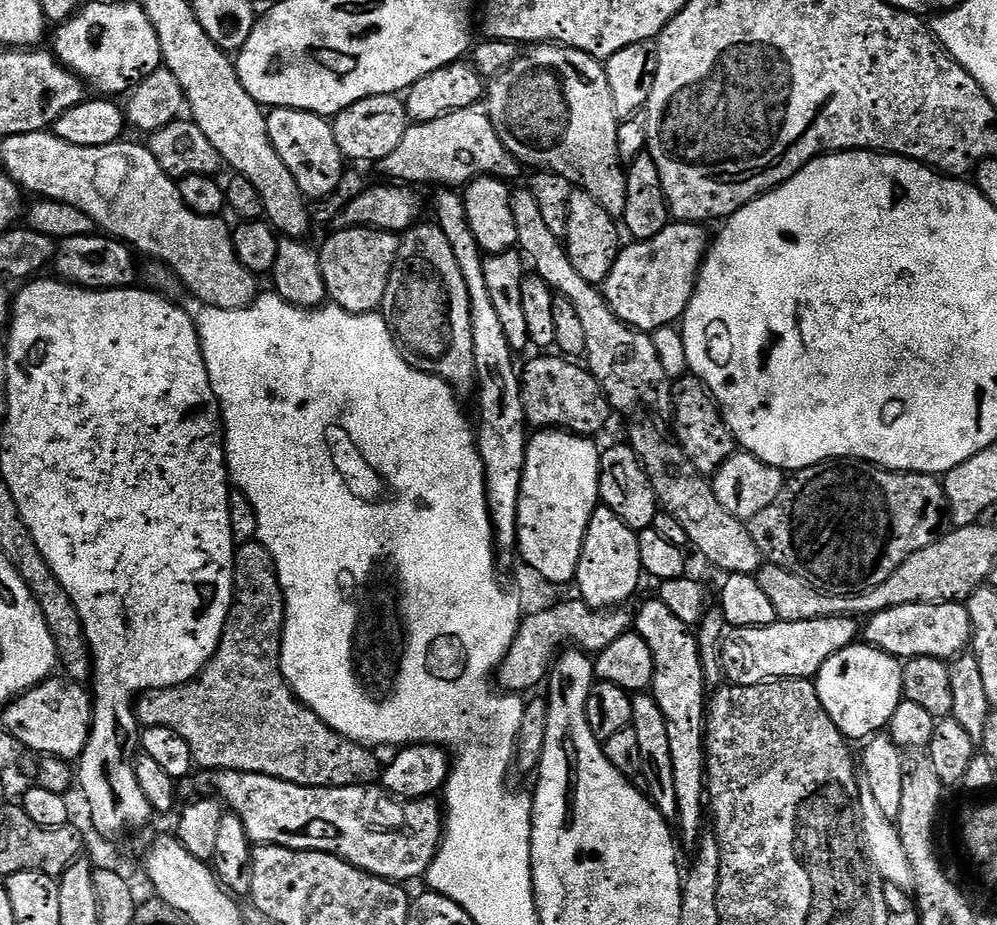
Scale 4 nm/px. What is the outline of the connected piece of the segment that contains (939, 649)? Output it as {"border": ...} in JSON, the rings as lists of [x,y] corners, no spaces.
{"border":[[[960,602],[894,606],[867,617],[862,636],[872,647],[881,648],[901,662],[919,656],[951,661],[971,645],[972,623],[967,607]]]}

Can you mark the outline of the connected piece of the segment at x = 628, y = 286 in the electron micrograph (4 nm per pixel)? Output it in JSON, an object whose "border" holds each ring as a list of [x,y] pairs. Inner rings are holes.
{"border":[[[670,222],[662,230],[662,234],[649,240],[629,243],[629,248],[628,245],[621,247],[610,274],[604,280],[602,291],[610,310],[614,310],[614,314],[618,314],[618,318],[622,322],[626,322],[640,332],[653,334],[662,327],[675,325],[683,317],[696,289],[696,279],[700,276],[700,265],[703,264],[710,247],[710,236],[707,236],[702,229],[700,224]]]}

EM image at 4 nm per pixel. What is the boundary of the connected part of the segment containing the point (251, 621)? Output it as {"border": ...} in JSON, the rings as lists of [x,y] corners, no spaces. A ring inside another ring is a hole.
{"border":[[[249,542],[239,545],[234,558],[234,586],[232,587],[232,608],[226,618],[226,626],[222,630],[222,638],[218,642],[218,650],[210,658],[210,662],[199,672],[194,679],[185,684],[179,684],[173,688],[163,688],[157,692],[145,692],[135,701],[136,719],[144,728],[154,726],[166,726],[166,730],[174,730],[174,734],[179,734],[186,741],[186,746],[190,746],[192,763],[197,769],[208,768],[225,772],[226,770],[238,770],[239,772],[249,772],[250,774],[266,774],[270,778],[278,778],[282,782],[294,782],[298,786],[307,788],[345,788],[346,786],[362,786],[363,784],[376,784],[382,776],[382,760],[379,760],[377,753],[369,745],[359,744],[342,734],[338,734],[314,710],[310,710],[302,701],[296,699],[294,690],[286,682],[282,674],[280,665],[280,643],[284,637],[284,595],[282,586],[278,582],[278,574],[274,566],[274,558],[270,550],[259,542]]]}

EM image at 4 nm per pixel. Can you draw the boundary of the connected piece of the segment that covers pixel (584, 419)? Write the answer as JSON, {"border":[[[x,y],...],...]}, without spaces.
{"border":[[[536,354],[528,365],[523,365],[520,372],[520,385],[522,386],[522,402],[526,410],[526,418],[529,425],[536,430],[563,430],[565,432],[574,432],[581,436],[591,437],[592,432],[600,432],[608,424],[608,415],[613,415],[613,408],[608,405],[606,394],[602,386],[588,371],[587,367],[578,365],[571,359],[565,358],[559,354]]]}

